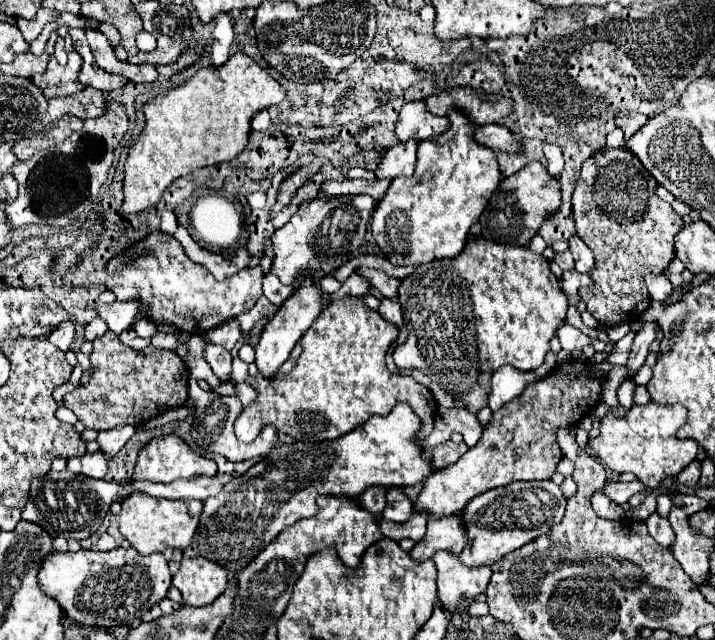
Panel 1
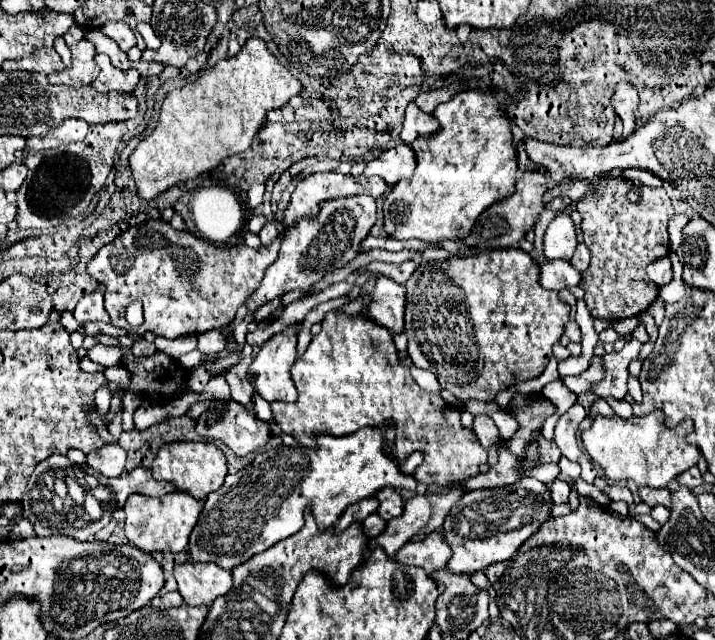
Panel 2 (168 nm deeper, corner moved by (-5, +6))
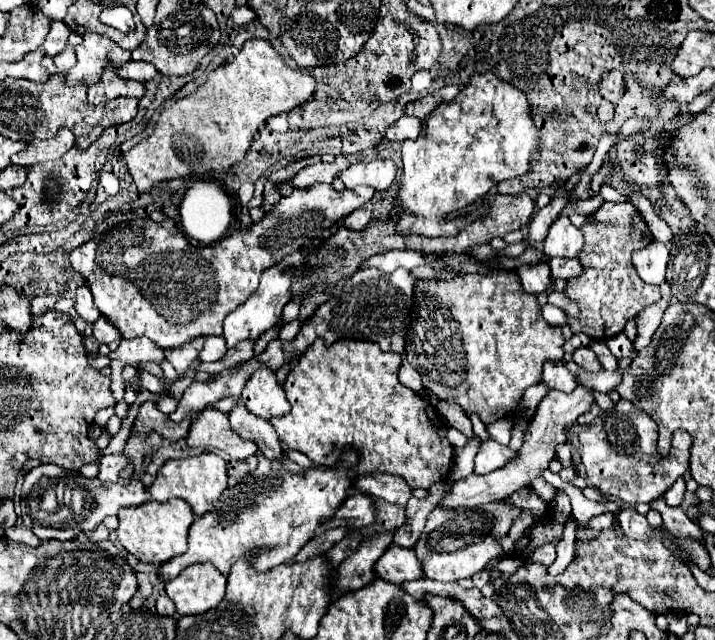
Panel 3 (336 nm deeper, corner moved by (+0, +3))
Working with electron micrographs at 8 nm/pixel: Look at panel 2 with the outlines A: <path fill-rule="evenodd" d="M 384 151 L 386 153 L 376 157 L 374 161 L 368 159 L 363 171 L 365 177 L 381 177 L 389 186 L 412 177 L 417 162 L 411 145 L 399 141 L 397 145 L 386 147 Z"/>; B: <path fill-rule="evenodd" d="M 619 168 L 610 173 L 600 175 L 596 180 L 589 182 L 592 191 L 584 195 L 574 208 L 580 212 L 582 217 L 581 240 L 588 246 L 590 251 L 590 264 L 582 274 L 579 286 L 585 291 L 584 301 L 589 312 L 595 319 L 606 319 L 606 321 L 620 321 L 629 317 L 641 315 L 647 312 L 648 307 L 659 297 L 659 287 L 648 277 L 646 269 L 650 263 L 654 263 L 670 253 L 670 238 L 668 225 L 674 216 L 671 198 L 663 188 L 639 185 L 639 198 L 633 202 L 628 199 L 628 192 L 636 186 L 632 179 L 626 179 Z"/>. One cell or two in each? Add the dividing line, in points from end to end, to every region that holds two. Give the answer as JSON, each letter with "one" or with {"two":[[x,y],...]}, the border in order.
{"A":"one","B":"one"}

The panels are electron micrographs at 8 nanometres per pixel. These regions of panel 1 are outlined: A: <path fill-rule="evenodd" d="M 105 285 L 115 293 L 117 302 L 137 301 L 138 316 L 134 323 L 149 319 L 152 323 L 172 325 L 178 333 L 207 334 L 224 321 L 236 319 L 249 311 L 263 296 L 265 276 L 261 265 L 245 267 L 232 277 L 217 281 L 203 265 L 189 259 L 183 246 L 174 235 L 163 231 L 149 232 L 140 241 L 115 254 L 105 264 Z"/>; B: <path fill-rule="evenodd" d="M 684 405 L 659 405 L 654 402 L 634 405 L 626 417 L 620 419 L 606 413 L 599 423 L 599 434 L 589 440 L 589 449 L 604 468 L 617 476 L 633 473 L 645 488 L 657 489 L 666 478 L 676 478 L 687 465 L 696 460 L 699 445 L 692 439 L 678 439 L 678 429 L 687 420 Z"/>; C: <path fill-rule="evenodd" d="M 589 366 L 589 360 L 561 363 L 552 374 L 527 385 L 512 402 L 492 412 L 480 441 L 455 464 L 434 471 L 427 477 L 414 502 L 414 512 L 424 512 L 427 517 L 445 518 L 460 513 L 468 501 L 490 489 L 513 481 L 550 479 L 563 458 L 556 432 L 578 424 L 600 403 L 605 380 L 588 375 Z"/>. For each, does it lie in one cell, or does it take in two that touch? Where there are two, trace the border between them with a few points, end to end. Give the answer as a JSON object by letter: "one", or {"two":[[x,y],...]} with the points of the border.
{"A":"one","B":"one","C":"one"}

